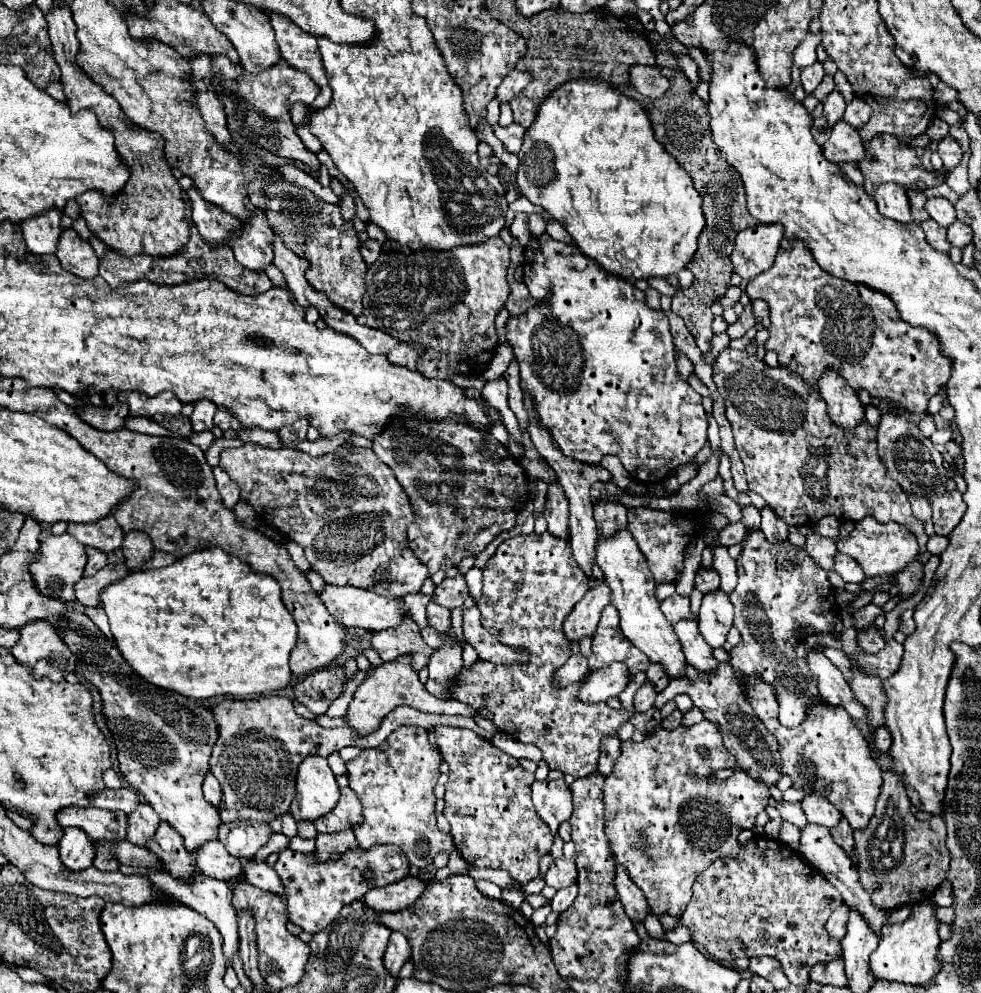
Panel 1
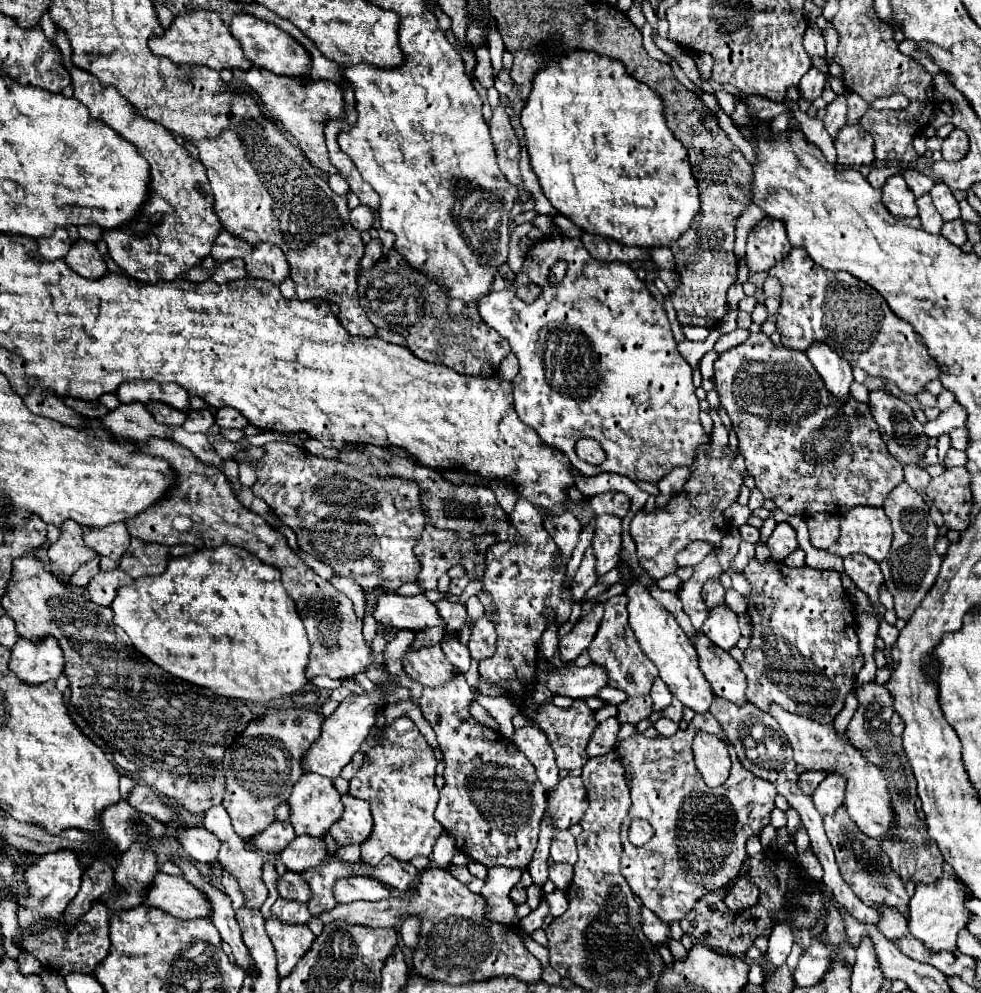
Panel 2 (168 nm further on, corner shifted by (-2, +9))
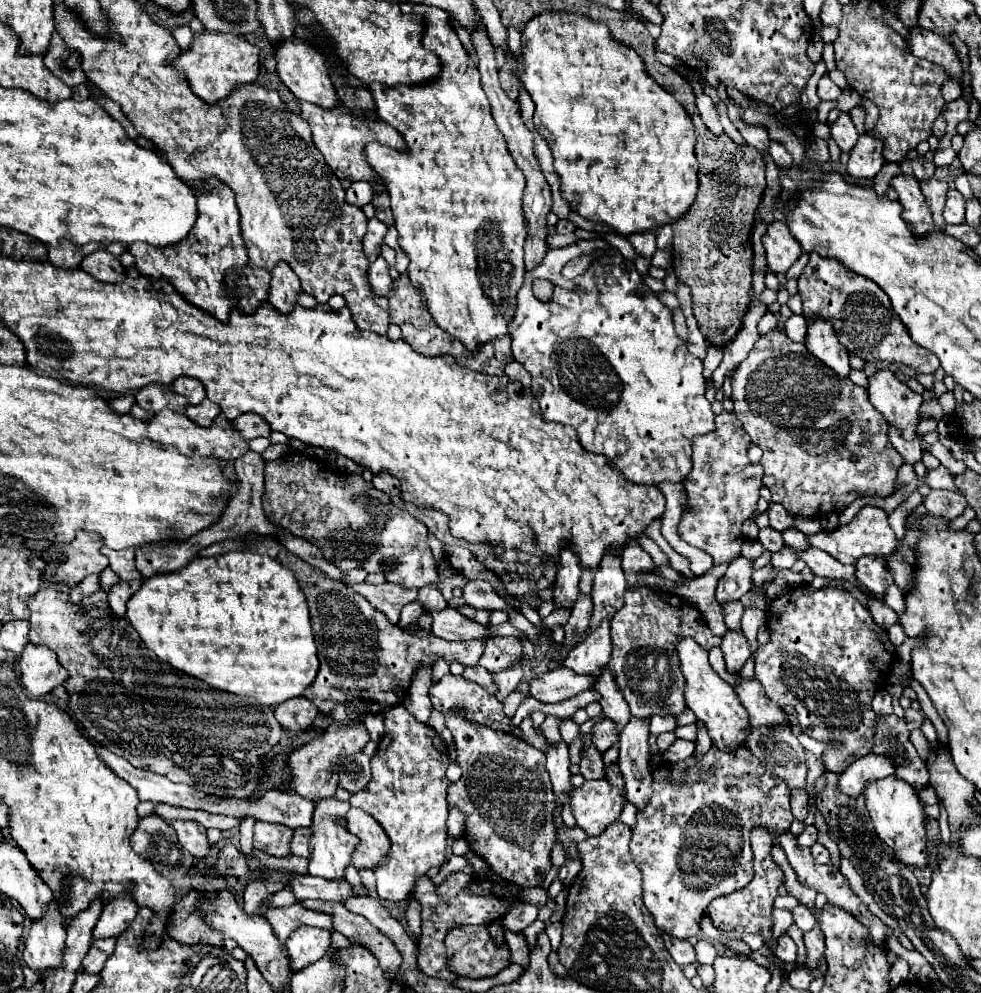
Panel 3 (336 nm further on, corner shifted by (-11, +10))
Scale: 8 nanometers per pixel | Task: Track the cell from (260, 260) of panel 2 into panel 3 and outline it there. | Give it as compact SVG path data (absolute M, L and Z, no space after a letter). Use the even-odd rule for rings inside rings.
M284 260L278 262L270 274L272 274L272 282L268 288L268 302L276 310L286 314L292 310L292 306L296 304L296 294L302 290L300 278L296 278L294 270Z

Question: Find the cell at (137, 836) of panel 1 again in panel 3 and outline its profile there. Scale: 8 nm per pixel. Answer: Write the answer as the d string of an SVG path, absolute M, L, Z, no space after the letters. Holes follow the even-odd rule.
M118 894L104 906L94 926L94 938L108 938L108 936L122 934L130 926L130 922L136 918L136 914L138 914L138 904L134 896Z

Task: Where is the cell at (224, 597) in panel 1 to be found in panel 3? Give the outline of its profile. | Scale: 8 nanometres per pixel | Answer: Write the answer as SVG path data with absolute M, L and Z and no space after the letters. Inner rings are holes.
M236 550L212 558L194 558L184 570L146 578L140 590L128 600L126 618L138 630L142 642L170 666L212 688L254 696L268 706L278 706L290 698L302 696L318 672L316 642L310 628L306 598L292 570L270 556Z

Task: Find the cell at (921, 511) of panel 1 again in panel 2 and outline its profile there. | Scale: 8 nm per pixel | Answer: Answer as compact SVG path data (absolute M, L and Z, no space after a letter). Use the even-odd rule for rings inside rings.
M903 465L905 469L905 481L909 483L909 487L913 487L915 491L923 491L929 485L929 473L923 467L911 467L911 465Z

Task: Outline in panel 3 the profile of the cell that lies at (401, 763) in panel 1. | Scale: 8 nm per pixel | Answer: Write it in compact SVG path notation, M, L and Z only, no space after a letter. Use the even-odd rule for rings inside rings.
M402 704L384 710L384 724L386 732L372 758L372 780L364 790L352 794L350 804L372 814L382 824L392 842L388 858L384 858L384 862L378 864L374 870L380 898L404 900L412 890L414 878L426 874L432 866L440 866L446 858L446 820L448 820L446 788L450 784L450 780L446 778L448 748L434 728L418 722Z

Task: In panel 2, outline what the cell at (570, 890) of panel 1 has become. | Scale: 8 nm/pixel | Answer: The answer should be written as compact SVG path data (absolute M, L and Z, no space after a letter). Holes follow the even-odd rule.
M553 891L545 895L545 903L549 905L549 913L553 917L561 917L567 911L567 895L565 891Z

